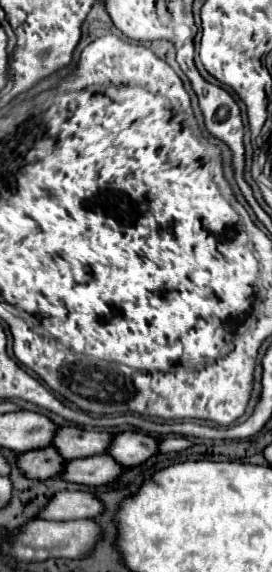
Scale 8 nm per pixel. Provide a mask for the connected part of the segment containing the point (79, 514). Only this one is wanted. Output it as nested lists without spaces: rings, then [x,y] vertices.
[[[60,492],[50,504],[44,508],[40,518],[44,520],[80,520],[80,518],[96,518],[106,512],[102,500],[88,492]]]

